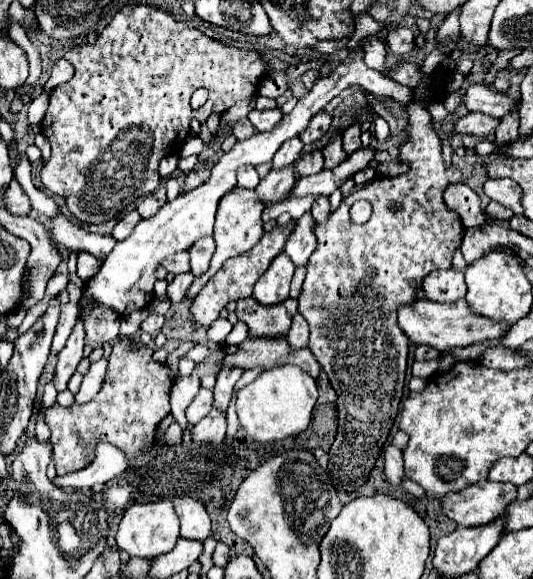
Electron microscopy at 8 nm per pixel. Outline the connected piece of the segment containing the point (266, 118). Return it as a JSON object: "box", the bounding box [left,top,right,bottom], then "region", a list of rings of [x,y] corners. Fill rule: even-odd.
{"box":[249,109,283,131],"region":[[[253,109],[249,113],[249,121],[253,123],[253,127],[257,131],[269,131],[269,129],[273,129],[277,125],[277,121],[281,121],[281,117],[283,115],[281,115],[279,109],[273,109],[273,111],[257,111],[257,109]]]}

